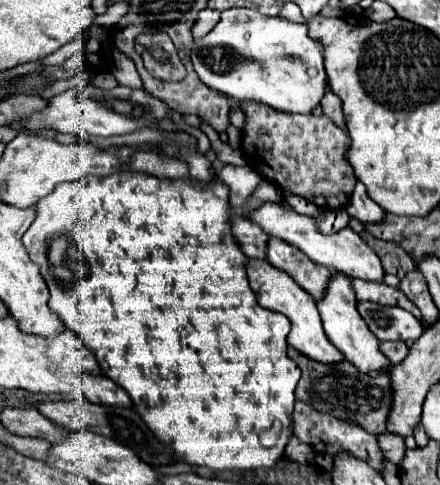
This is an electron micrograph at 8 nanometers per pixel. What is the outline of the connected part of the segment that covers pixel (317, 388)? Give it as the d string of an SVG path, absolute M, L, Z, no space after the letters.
M293 348L287 350L287 356L291 360L295 360L297 366L301 368L301 380L295 390L297 400L309 402L317 412L327 412L339 420L353 422L353 424L369 430L369 434L373 434L373 436L379 436L385 432L387 414L391 408L391 400L393 400L389 376L385 372L381 372L377 376L367 376L367 374L357 372L357 368L353 364L349 364L347 360L327 366L327 364L305 358L301 352L297 352Z

